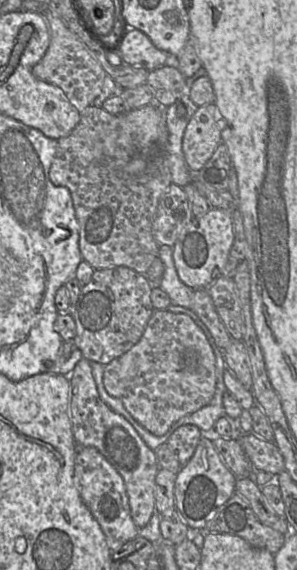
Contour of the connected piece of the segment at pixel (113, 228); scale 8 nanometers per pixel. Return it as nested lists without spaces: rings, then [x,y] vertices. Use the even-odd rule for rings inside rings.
[[[93,104],[88,106],[82,112],[80,112],[80,121],[76,125],[76,127],[65,137],[62,137],[57,140],[58,146],[56,155],[53,159],[52,165],[50,167],[50,179],[53,184],[57,186],[65,186],[71,192],[71,196],[73,199],[73,205],[76,213],[76,217],[79,223],[79,249],[81,251],[83,260],[88,262],[95,270],[103,269],[115,266],[126,266],[135,270],[140,274],[146,274],[149,268],[151,267],[155,258],[158,257],[159,253],[159,244],[155,240],[153,236],[153,221],[156,214],[157,206],[159,203],[159,199],[165,190],[173,183],[172,175],[170,170],[170,160],[167,156],[166,152],[166,144],[168,141],[168,129],[166,126],[165,119],[165,110],[167,107],[162,108],[162,118],[159,125],[159,138],[158,145],[161,146],[159,155],[154,155],[150,160],[144,159],[132,159],[132,157],[128,156],[128,152],[125,147],[120,144],[120,136],[121,136],[121,126],[125,120],[125,115],[122,114],[110,114],[102,107],[94,106]]]

